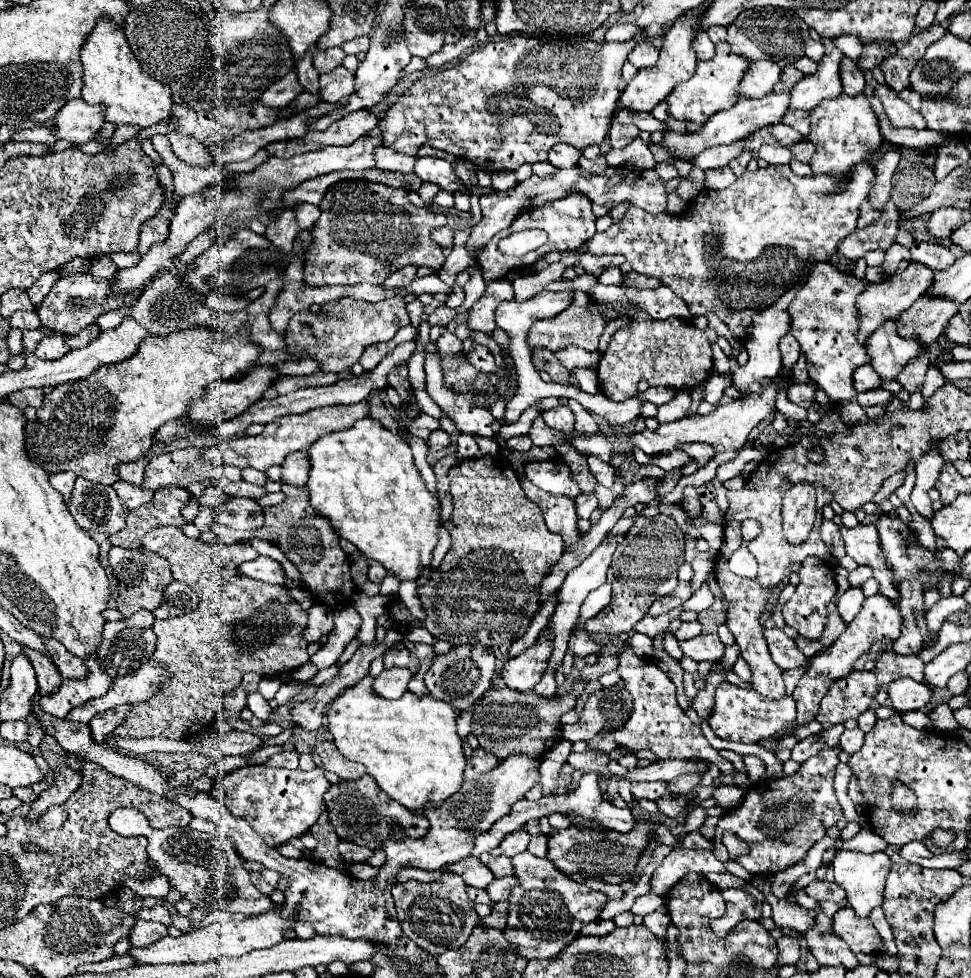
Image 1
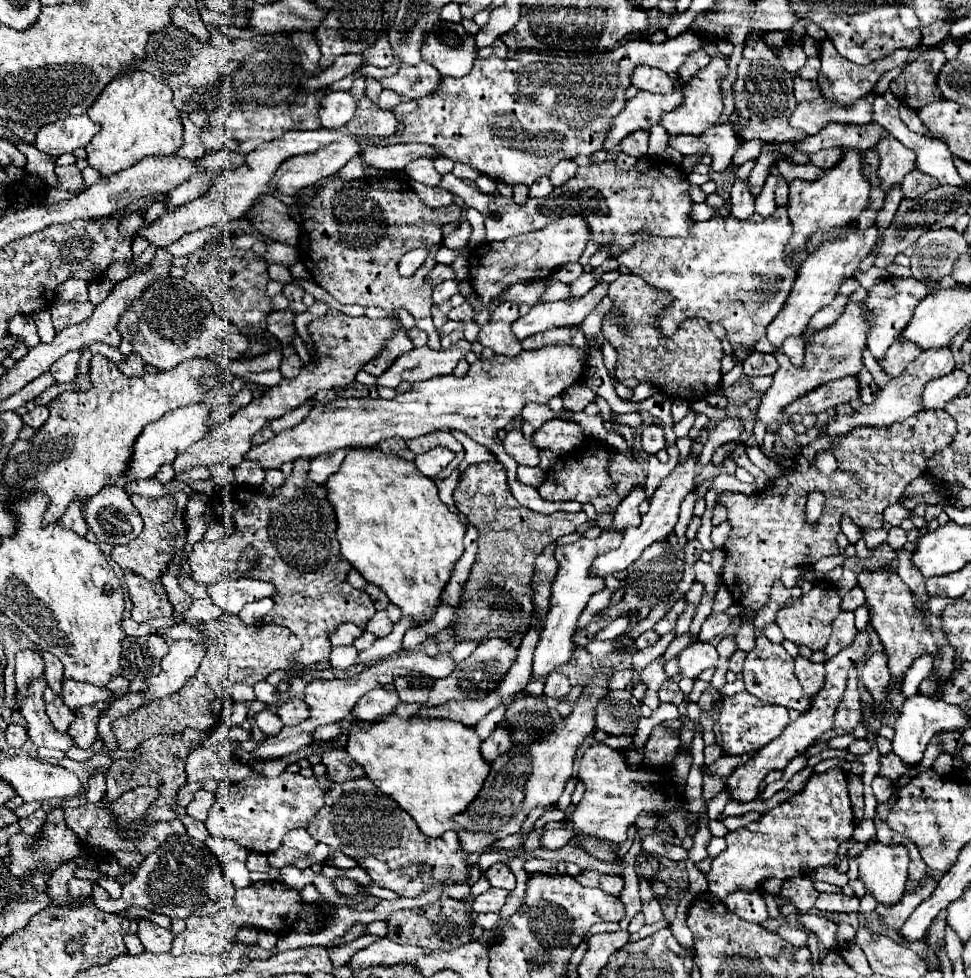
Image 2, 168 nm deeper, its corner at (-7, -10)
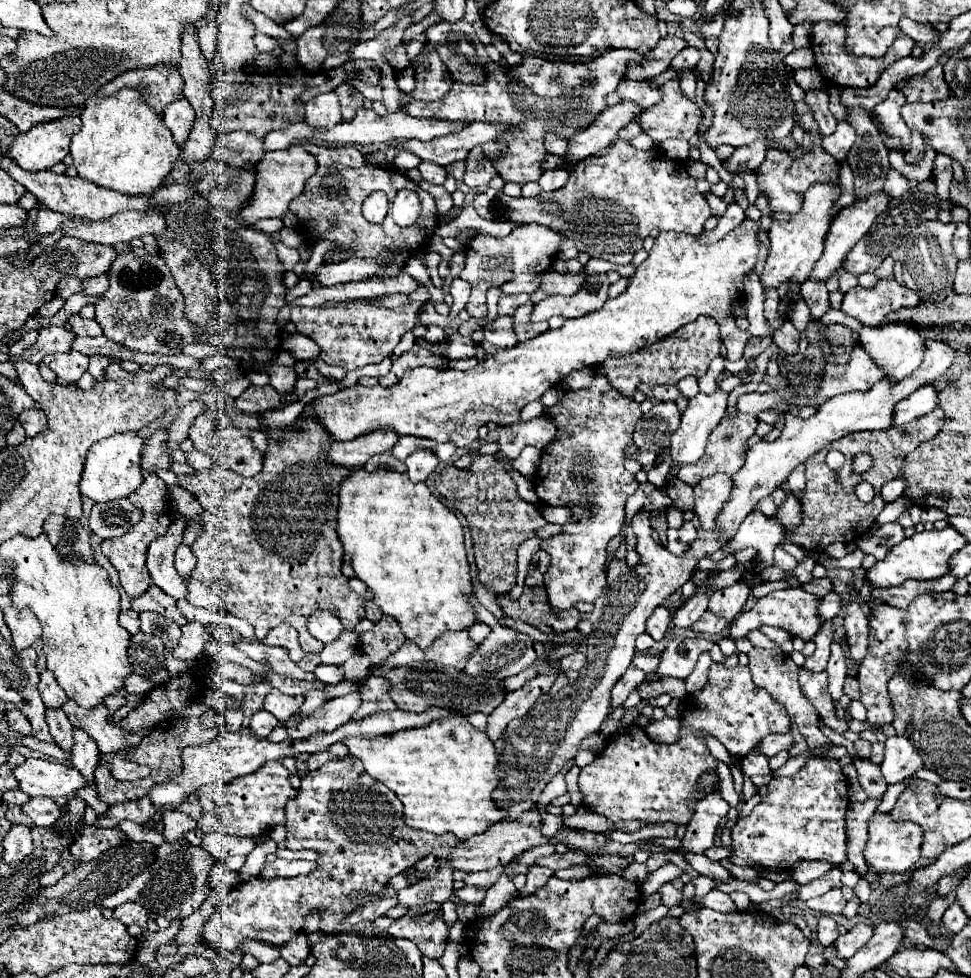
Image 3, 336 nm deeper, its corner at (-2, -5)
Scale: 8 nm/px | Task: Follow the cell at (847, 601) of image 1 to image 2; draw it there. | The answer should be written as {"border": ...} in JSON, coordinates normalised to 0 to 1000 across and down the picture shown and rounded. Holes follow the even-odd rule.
{"border":[[[865,626],[863,632],[857,636],[857,650],[855,650],[853,661],[849,663],[851,673],[857,673],[867,663],[877,658],[882,648],[884,648],[884,644],[880,638],[880,626]]]}

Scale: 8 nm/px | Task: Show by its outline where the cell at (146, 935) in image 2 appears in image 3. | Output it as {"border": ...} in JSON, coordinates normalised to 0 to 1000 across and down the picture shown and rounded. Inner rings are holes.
{"border":[[[133,921],[133,923],[127,923],[123,927],[116,929],[116,938],[120,938],[125,944],[129,946],[135,946],[135,944],[141,944],[145,950],[151,950],[151,942],[153,942],[153,931],[139,923],[139,921]]]}

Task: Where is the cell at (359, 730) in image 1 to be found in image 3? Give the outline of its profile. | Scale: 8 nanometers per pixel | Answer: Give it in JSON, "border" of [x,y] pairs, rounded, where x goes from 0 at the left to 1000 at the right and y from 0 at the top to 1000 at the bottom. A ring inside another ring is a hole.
{"border":[[[458,733],[432,745],[417,745],[387,756],[360,754],[353,760],[361,772],[374,778],[376,788],[384,797],[396,801],[411,815],[415,821],[415,837],[421,846],[448,854],[467,852],[473,860],[479,860],[520,833],[506,815],[514,799],[520,797],[510,762],[499,749],[491,747],[481,733]]]}

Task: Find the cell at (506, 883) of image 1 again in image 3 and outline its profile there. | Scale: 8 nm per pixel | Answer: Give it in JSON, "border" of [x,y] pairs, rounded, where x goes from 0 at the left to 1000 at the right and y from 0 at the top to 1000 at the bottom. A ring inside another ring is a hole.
{"border":[[[479,905],[477,909],[469,911],[471,919],[475,919],[479,923],[495,923],[499,919],[499,913],[502,911],[497,907],[483,907],[483,905]]]}

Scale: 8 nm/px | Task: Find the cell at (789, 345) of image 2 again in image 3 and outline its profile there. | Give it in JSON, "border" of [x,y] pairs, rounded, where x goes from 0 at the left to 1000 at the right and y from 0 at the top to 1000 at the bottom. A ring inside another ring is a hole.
{"border":[[[811,326],[802,336],[796,338],[794,347],[796,347],[796,351],[798,351],[804,359],[808,359],[811,363],[821,363],[825,340],[823,340],[823,338],[819,336],[819,332]]]}

